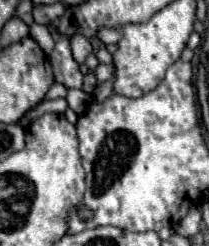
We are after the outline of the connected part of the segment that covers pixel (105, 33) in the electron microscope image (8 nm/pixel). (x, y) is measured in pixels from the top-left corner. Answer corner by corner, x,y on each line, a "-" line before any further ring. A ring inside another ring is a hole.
103,28
97,32
99,40
105,42
105,44
115,44
119,38
121,38
121,32
117,28

